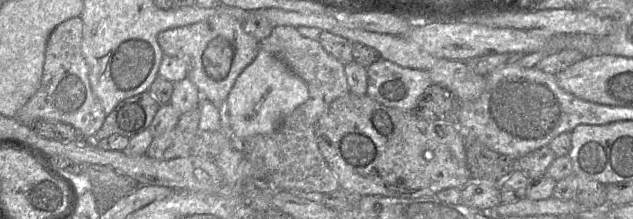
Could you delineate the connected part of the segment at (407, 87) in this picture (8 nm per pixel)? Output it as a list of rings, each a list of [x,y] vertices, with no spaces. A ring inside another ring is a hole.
[[[380,58],[367,69],[367,94],[387,106],[411,111],[431,83],[427,70],[402,67]]]

